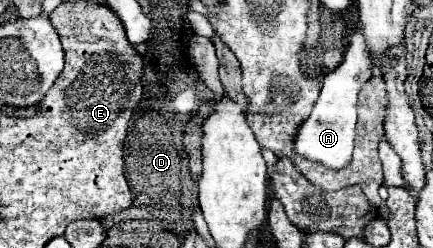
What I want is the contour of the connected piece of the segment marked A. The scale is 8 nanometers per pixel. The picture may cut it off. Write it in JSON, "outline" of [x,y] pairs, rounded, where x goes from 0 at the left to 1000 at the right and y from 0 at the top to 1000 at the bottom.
{"outline":[[[822,113],[808,185],[794,218],[790,258],[767,282],[753,306],[748,355],[739,371],[734,411],[725,419],[725,444],[716,476],[688,516],[688,548],[679,565],[679,605],[716,645],[734,645],[758,677],[785,685],[794,677],[813,637],[818,597],[818,508],[822,508],[822,411],[831,355],[859,315],[864,282],[855,282],[855,218],[845,218],[845,169]]]}

